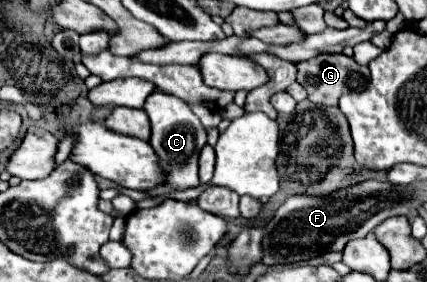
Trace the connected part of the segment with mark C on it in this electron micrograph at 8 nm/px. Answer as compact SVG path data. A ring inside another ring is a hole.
M155 91L153 95L149 95L149 99L145 101L145 113L149 115L151 121L151 139L149 145L153 147L155 155L159 157L165 181L163 185L185 191L189 187L199 187L199 175L197 175L197 159L201 149L207 143L207 133L201 125L201 121L197 119L197 115L193 115L193 111L189 109L189 105L169 93L161 93Z

